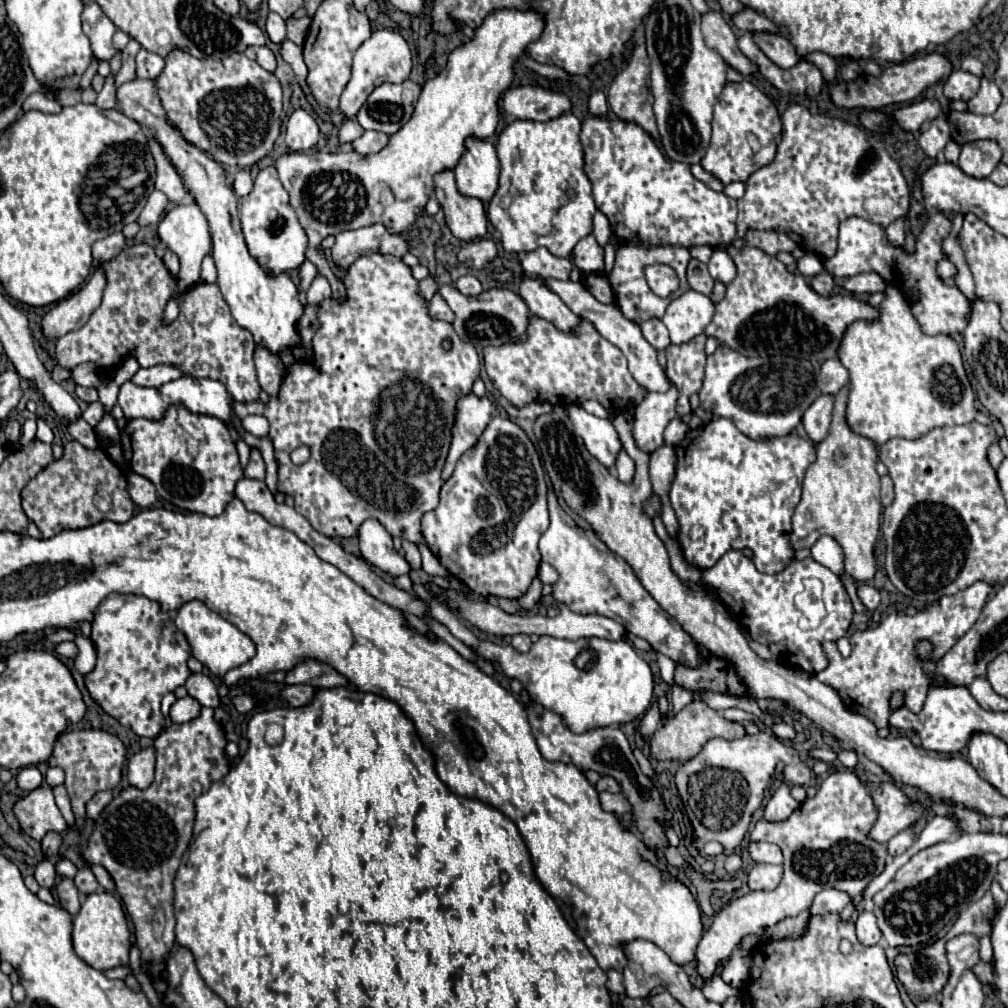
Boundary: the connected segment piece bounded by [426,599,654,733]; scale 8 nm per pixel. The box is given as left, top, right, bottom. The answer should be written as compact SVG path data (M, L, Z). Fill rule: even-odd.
M428 599L426 603L434 619L446 625L456 639L478 651L482 657L500 663L500 669L506 677L518 679L530 693L530 697L542 707L558 713L572 733L586 733L598 727L628 723L644 715L650 707L654 687L652 671L626 639L608 641L592 637L566 641L542 635L528 653L520 653L512 645L498 645L478 639L468 627L458 621L458 617L450 609L440 605L436 599Z

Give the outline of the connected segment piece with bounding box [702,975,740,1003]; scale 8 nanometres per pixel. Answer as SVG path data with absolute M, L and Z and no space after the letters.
M720 975L714 977L714 979L702 989L702 993L704 993L706 999L716 1001L716 1003L724 1003L724 999L730 997L730 995L740 995L740 991L736 991L736 989L730 987L730 985L726 985Z

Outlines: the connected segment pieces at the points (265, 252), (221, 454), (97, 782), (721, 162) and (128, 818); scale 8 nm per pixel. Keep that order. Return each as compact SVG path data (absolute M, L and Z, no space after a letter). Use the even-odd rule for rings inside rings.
M264 167L258 173L252 191L242 197L238 213L250 255L254 255L270 273L278 275L282 271L292 271L300 267L300 263L306 259L304 253L308 247L308 237L296 219L296 213L288 201L288 193L282 187L274 167Z
M184 405L170 407L160 421L130 419L120 433L120 447L132 471L150 479L162 499L202 515L220 515L234 499L238 479L244 477L224 421L194 415Z
M80 729L58 735L48 765L64 769L66 773L64 787L70 795L72 811L76 817L84 817L86 803L94 797L94 793L114 789L120 783L124 761L126 761L126 747L116 735L102 729Z
M750 81L730 83L714 105L712 141L706 157L700 163L724 185L732 181L746 181L756 169L768 165L774 159L780 139L782 121L774 103Z
M202 707L200 715L188 723L182 725L168 725L152 743L152 749L156 753L156 777L152 785L144 791L136 787L126 787L98 817L98 825L94 827L88 847L84 849L84 859L88 865L102 865L112 875L116 883L116 891L120 893L136 929L136 941L142 951L142 959L152 963L152 971L160 971L164 959L174 949L174 875L178 871L180 859L184 851L188 849L188 843L192 839L192 827L194 827L194 799L202 795L202 791L208 791L208 787L222 779L230 767L236 763L224 757L224 731L220 723L214 719L214 709ZM162 907L166 913L166 927L160 939L152 935L152 913Z

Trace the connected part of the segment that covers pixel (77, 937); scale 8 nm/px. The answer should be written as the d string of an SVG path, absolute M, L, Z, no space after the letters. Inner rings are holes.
M102 891L102 893L92 893L92 895L84 897L82 909L74 917L72 945L74 945L76 955L98 971L108 971L112 967L128 965L130 931L128 931L128 923L126 923L122 905L112 893Z

